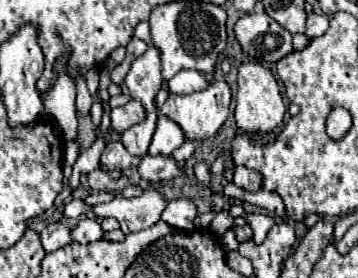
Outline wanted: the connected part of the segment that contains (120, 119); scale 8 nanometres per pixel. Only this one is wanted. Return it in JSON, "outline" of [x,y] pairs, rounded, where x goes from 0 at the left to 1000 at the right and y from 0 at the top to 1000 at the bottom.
{"outline":[[[360,356],[355,378],[327,385],[327,392],[310,399],[310,457],[316,457],[321,471],[344,478],[344,471],[355,471],[360,457],[394,442],[394,435],[405,428],[405,414],[411,414],[411,406],[405,406],[399,371],[388,371],[383,356]]]}

